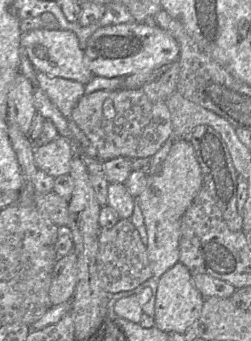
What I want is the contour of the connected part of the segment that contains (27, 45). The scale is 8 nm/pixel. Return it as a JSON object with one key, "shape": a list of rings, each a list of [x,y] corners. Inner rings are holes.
{"shape":[[[35,29],[24,32],[20,49],[26,54],[36,69],[53,77],[75,80],[87,84],[94,74],[85,63],[85,57],[79,38],[72,31],[54,29]]]}

